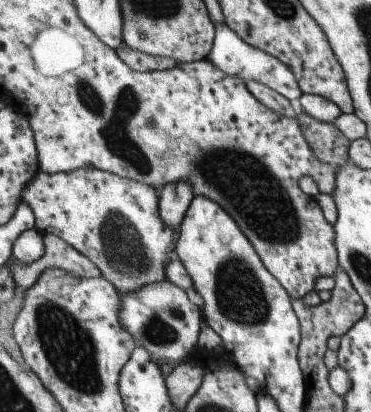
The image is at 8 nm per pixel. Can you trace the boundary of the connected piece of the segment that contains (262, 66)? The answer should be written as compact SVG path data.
M217 24L216 34L214 46L208 57L209 62L213 62L219 70L223 70L223 72L227 72L231 76L242 78L244 81L259 81L261 84L276 90L279 94L283 94L294 103L298 103L301 96L303 96L302 88L295 73L282 60L258 48L253 48L251 44L247 44L247 41L243 40L242 36L239 36L238 32L231 30L228 24Z

